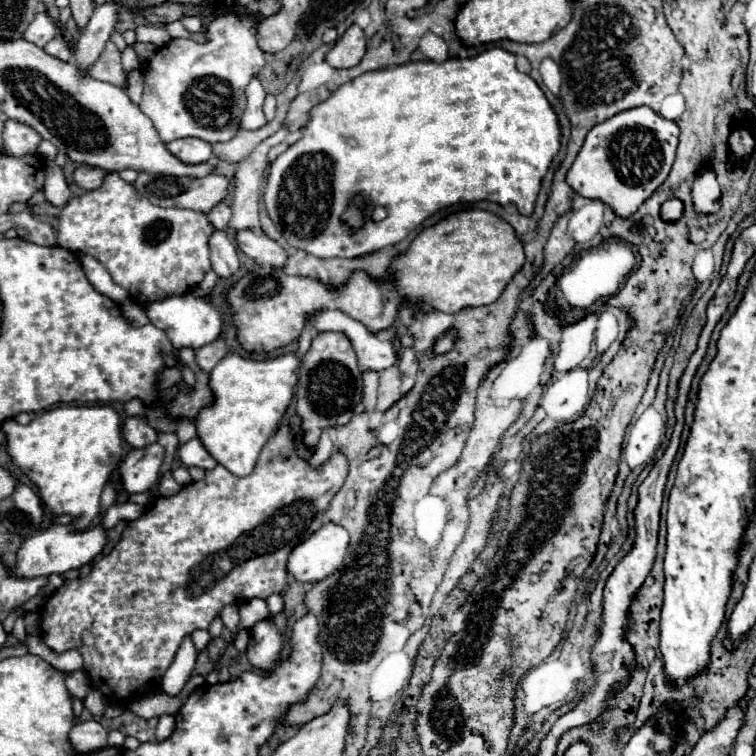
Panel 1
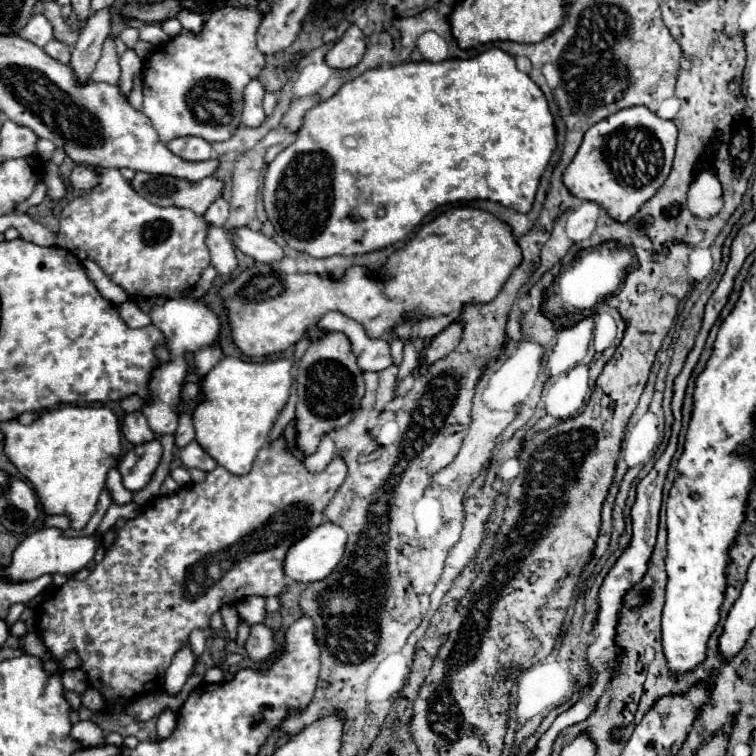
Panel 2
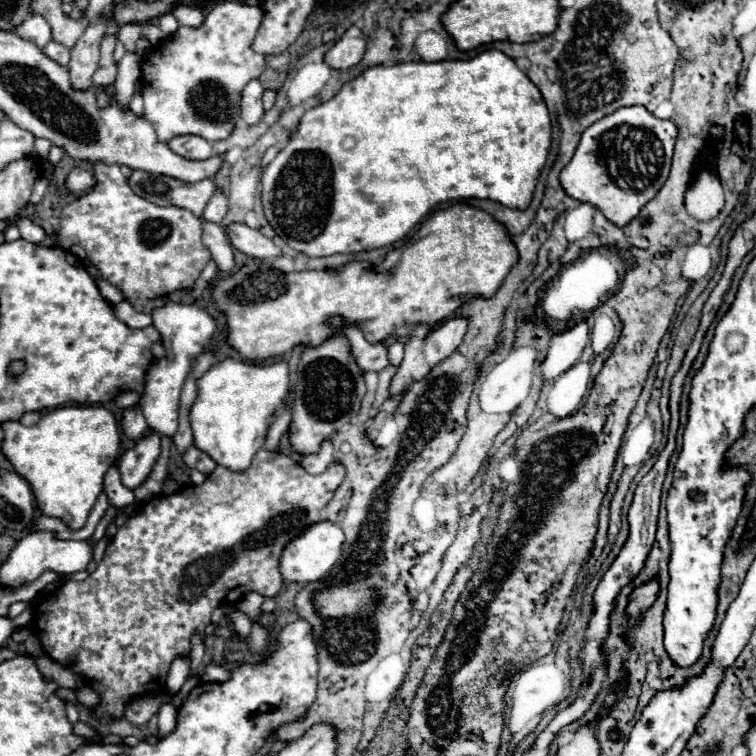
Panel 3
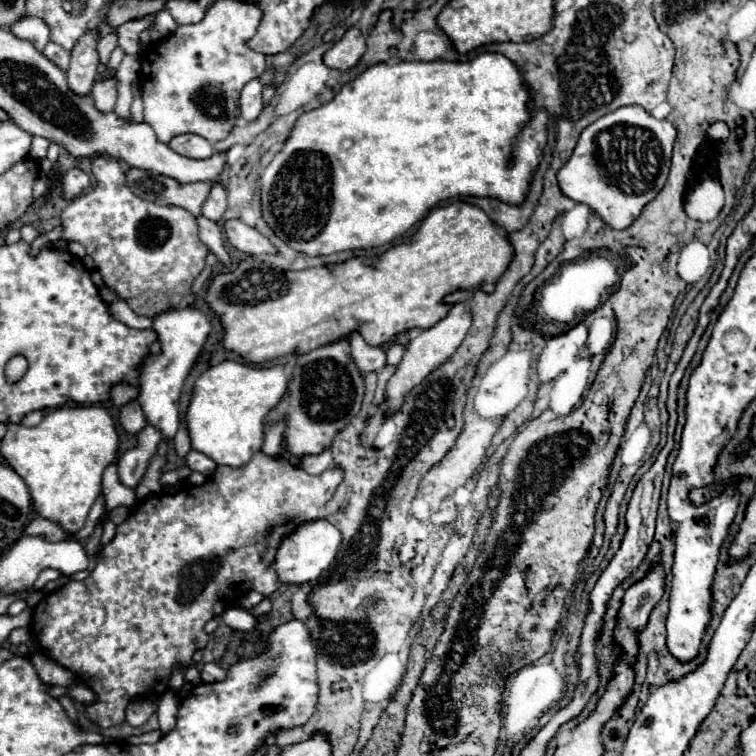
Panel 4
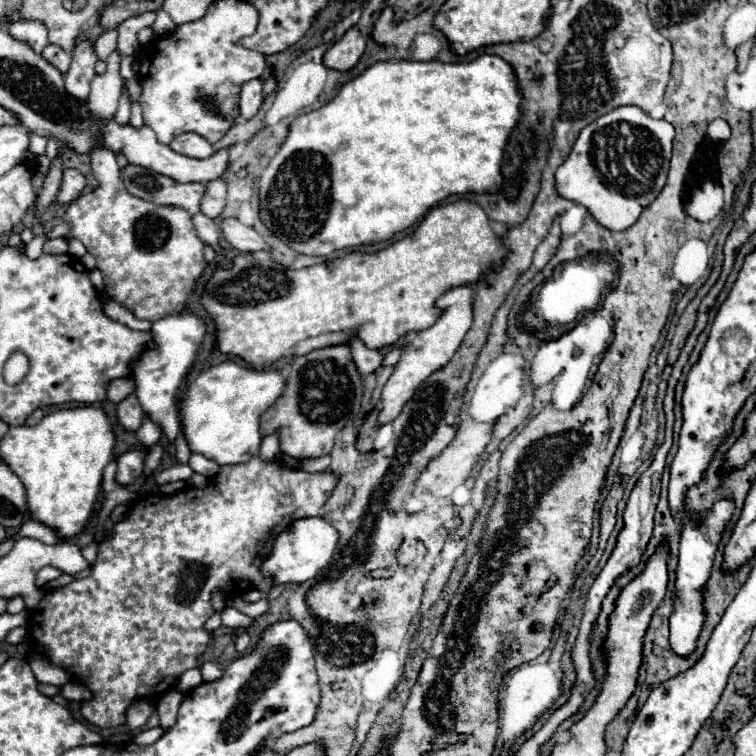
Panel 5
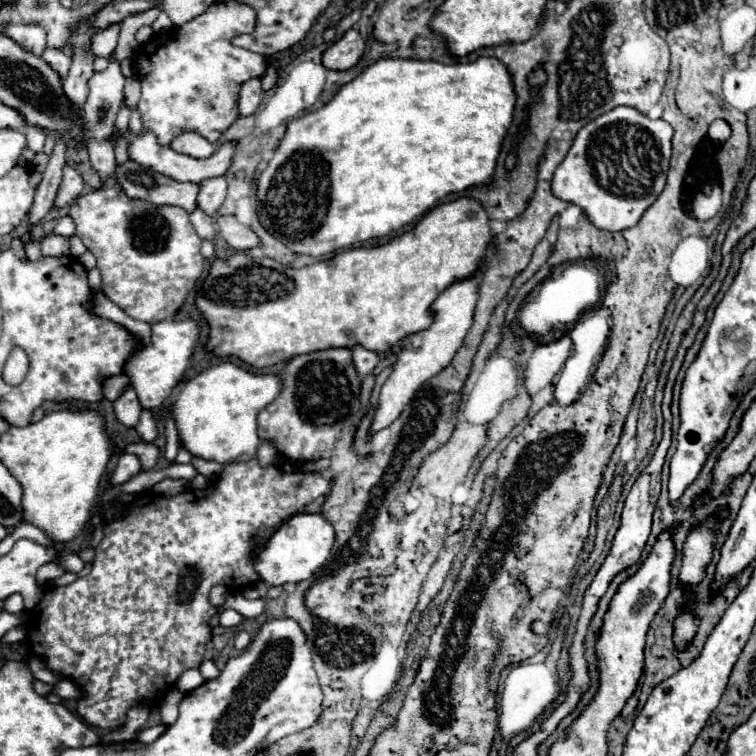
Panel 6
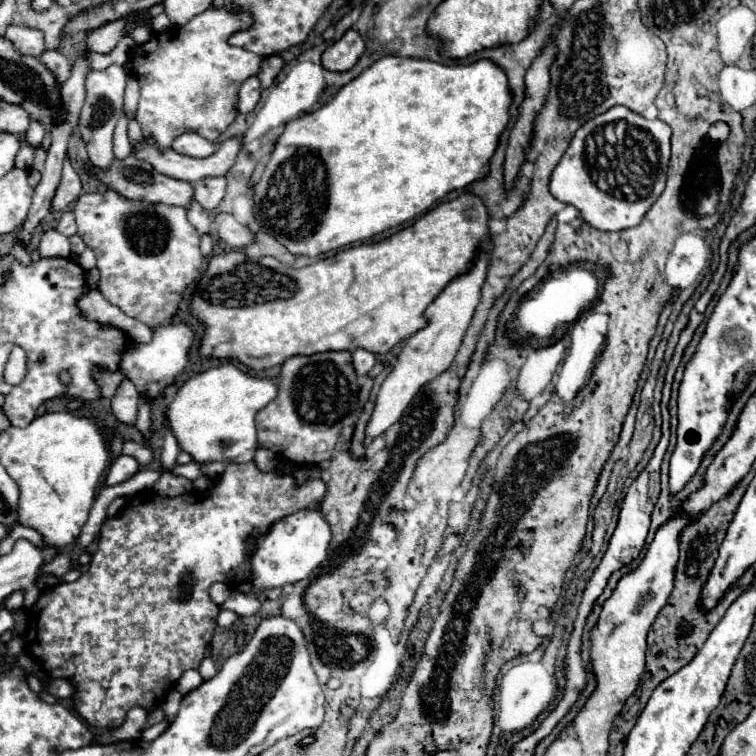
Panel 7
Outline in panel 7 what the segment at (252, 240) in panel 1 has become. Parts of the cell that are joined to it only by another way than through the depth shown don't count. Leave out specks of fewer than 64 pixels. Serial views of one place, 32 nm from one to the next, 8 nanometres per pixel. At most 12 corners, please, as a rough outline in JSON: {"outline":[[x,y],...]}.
{"outline":[[226,212],[214,216],[216,234],[232,248],[252,242],[250,230]]}

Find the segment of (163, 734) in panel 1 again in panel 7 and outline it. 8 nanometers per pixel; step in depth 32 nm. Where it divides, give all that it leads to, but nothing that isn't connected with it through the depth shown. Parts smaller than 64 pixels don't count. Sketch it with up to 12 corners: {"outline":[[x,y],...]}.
{"outline":[[170,690],[164,702],[166,720],[174,720],[182,694]]}

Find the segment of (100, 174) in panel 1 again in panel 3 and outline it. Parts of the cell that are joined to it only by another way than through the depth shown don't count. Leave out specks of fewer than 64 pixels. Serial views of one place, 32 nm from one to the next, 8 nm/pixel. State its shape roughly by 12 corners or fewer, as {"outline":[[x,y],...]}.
{"outline":[[82,168],[70,170],[66,190],[70,194],[94,186],[92,174]]}

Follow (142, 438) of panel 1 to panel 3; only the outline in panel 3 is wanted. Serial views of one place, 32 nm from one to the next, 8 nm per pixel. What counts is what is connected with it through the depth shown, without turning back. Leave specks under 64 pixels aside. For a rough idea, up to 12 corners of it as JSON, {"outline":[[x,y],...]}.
{"outline":[[138,404],[124,410],[120,424],[132,440],[148,430]]}

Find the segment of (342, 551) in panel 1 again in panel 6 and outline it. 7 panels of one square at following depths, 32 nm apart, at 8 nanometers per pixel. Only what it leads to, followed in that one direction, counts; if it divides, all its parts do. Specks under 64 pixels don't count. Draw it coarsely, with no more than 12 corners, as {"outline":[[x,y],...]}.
{"outline":[[296,514],[256,556],[266,586],[310,578],[334,530],[322,514]]}

